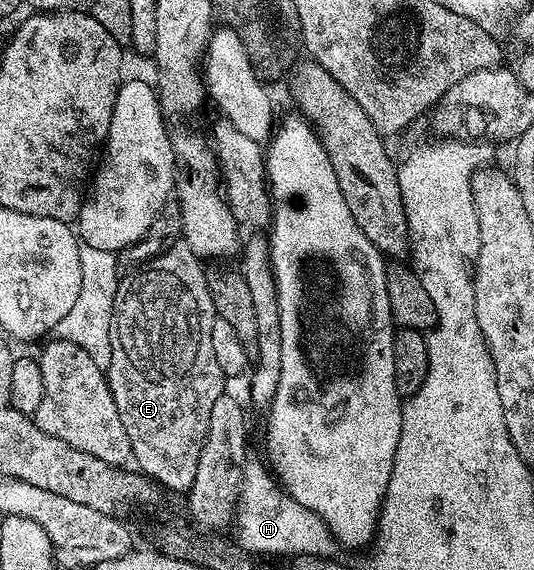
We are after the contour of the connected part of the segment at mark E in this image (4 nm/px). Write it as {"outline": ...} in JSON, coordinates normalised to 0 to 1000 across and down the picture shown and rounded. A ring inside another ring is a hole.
{"outline":[[[346,421],[328,423],[305,439],[311,439],[305,446],[290,444],[288,454],[283,451],[272,465],[258,470],[268,474],[255,475],[245,488],[230,486],[223,493],[213,521],[213,553],[206,563],[210,625],[202,661],[206,686],[217,702],[217,716],[225,721],[225,737],[232,737],[232,758],[240,758],[240,772],[251,788],[249,809],[258,811],[257,823],[313,861],[348,863],[367,835],[369,814],[390,765],[395,721],[418,689],[425,660],[404,632],[404,618],[397,618],[397,568],[404,553],[397,512],[390,505],[390,481],[384,472],[378,475],[380,454],[360,442]],[[288,593],[296,596],[296,607],[285,607]],[[281,611],[307,614],[307,625],[363,632],[367,656],[360,660],[367,660],[367,670],[318,670],[333,677],[307,677],[315,670],[285,670],[285,660],[273,660],[285,653],[285,632],[270,632],[285,628]]]}

